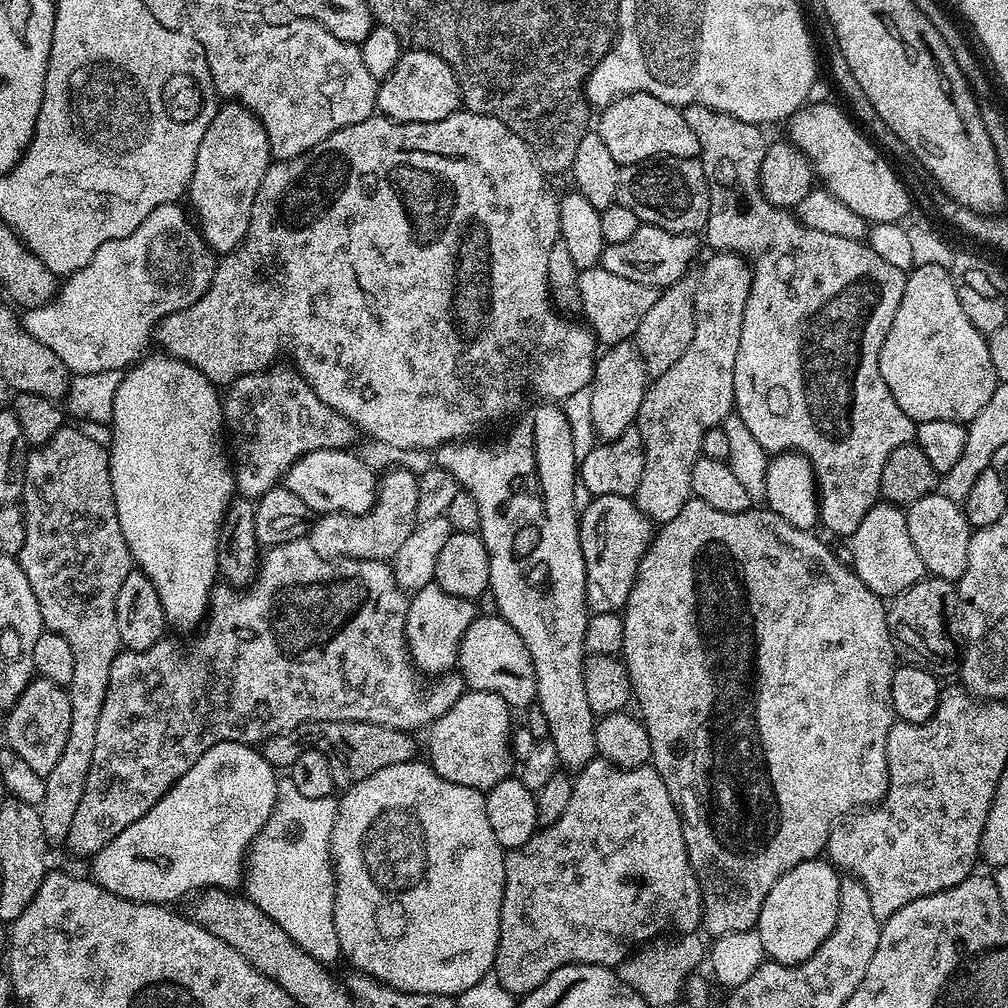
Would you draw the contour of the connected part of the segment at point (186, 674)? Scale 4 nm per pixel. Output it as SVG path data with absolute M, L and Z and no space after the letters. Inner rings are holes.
M306 538L274 544L263 553L258 564L258 575L243 590L227 582L220 582L212 589L212 597L208 600L206 626L199 629L198 634L188 645L180 640L165 638L150 650L130 652L121 650L114 658L114 666L110 670L110 686L106 694L106 702L102 706L102 718L98 718L98 739L94 742L94 762L90 766L90 774L86 778L86 790L82 790L82 802L78 802L78 810L74 813L74 823L70 825L70 834L66 841L76 856L91 858L98 855L112 841L130 826L130 822L138 822L154 802L158 802L206 754L210 746L218 746L218 742L238 742L253 746L263 745L271 736L283 736L296 729L300 724L318 720L353 720L377 724L387 728L395 728L398 732L415 733L415 728L427 729L432 721L437 720L466 691L464 677L459 674L445 674L435 681L433 688L424 688L421 673L408 654L408 640L404 637L406 614L408 613L409 593L398 586L391 567L382 560L327 560L322 558L310 546Z

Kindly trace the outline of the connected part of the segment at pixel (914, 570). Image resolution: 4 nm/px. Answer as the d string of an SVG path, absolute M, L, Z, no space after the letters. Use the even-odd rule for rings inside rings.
M880 502L871 508L858 528L850 537L852 543L851 567L865 586L875 596L891 598L905 592L920 580L925 579L924 563L910 542L910 530L906 526L906 512L903 507Z

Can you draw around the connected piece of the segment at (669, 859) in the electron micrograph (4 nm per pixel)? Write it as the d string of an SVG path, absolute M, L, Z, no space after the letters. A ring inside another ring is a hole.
M597 758L579 769L572 781L570 798L572 828L546 826L531 836L522 846L511 849L504 858L504 897L502 898L502 918L500 919L500 941L496 951L494 975L500 985L513 998L523 998L529 992L538 990L554 970L563 964L597 964L603 968L615 969L637 946L659 937L661 934L683 934L696 932L701 927L700 887L694 870L688 861L686 842L683 841L683 826L680 813L670 798L666 785L651 766L643 768L619 768L603 758Z

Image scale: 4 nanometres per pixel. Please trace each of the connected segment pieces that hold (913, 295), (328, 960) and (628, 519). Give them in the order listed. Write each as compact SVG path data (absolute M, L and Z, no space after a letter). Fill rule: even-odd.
M918 265L907 273L902 290L902 302L898 302L898 314L890 322L886 342L880 351L882 379L893 394L895 402L904 414L915 422L958 422L967 425L990 402L997 386L994 362L990 362L990 350L985 333L980 332L966 318L962 302L954 290L951 271L938 265Z
M291 778L279 781L276 794L276 805L266 822L266 826L256 836L256 841L246 857L246 895L253 900L260 909L310 958L314 958L320 964L332 966L337 959L341 959L340 943L338 942L338 930L334 928L334 898L336 897L336 872L332 868L332 847L330 838L336 821L336 805L338 803L335 795L326 798L305 798L294 790L294 782Z
M602 495L593 497L590 502L578 518L579 544L582 546L586 566L587 606L592 614L616 612L628 603L629 592L636 580L637 566L652 542L654 526L647 516L636 509L635 503L629 497Z

